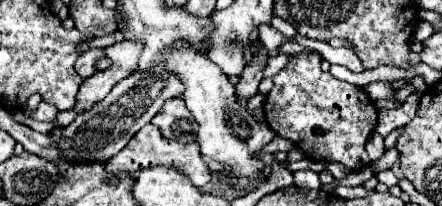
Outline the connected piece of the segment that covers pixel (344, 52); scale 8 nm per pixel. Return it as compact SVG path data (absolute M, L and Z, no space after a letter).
M295 35L291 40L298 41L298 44L318 51L331 65L338 64L348 67L354 73L364 71L362 61L350 49L344 49L344 47L332 48L327 42L309 39L302 35Z

